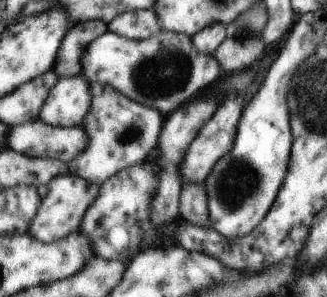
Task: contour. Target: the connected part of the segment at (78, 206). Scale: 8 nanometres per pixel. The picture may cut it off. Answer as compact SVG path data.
M69 173L55 176L47 186L48 192L40 199L29 231L35 239L43 243L57 242L58 239L65 238L67 234L79 229L87 209L97 197L97 185Z

